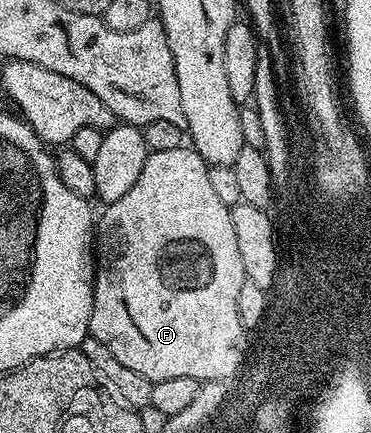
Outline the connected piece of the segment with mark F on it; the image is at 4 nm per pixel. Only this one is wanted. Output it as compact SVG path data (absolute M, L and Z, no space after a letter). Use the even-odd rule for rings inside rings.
M184 145L180 149L167 149L165 153L149 152L144 161L144 169L140 169L140 177L136 177L136 185L132 185L132 189L128 189L128 193L124 193L124 197L120 197L120 201L105 204L106 212L100 215L96 223L96 266L94 268L94 304L92 305L92 317L90 318L90 334L89 338L100 341L100 345L104 345L104 349L108 349L108 353L112 353L112 357L116 357L116 361L121 361L123 365L128 365L128 369L132 369L135 373L140 373L144 377L148 377L151 383L159 383L160 381L168 381L168 377L192 377L201 381L203 384L217 384L219 381L233 380L235 376L242 371L248 354L248 341L246 345L246 328L240 321L240 313L236 313L236 301L240 298L240 289L246 282L246 274L244 273L244 261L240 261L240 248L236 245L236 232L232 229L232 217L230 216L230 208L224 205L224 201L220 201L219 195L212 190L212 180L208 177L210 167L201 159L193 146Z

